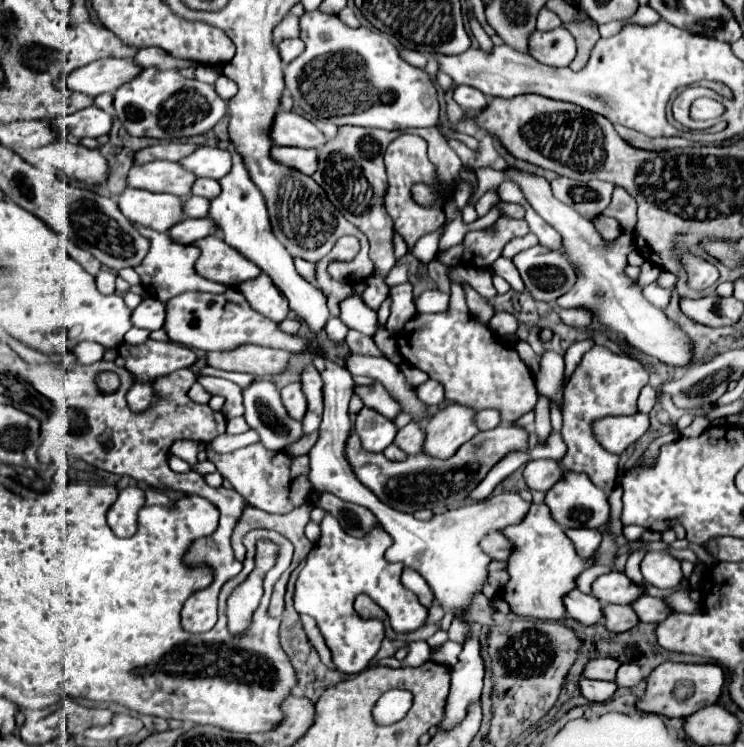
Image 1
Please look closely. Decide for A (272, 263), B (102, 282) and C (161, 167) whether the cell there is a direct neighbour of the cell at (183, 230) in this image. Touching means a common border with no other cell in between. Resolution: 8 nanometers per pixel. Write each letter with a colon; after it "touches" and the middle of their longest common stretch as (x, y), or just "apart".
A: touches (213, 221)
B: apart
C: apart

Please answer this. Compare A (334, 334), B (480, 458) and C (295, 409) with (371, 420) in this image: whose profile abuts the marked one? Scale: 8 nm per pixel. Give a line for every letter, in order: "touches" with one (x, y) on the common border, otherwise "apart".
A: apart
B: touches (362, 446)
C: apart

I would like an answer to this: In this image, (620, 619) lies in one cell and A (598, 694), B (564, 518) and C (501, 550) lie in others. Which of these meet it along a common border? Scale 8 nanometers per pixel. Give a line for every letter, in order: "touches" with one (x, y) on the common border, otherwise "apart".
A: apart
B: apart
C: apart

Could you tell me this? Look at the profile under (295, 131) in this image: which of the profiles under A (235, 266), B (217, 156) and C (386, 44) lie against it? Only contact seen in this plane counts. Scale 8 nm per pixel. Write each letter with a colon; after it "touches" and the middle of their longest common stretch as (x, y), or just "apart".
A: apart
B: apart
C: touches (304, 114)

